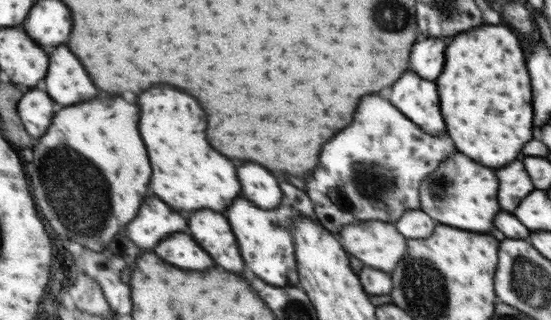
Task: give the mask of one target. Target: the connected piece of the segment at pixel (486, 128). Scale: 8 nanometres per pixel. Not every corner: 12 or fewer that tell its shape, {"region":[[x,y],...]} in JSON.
{"region":[[509,26],[421,40],[447,134],[491,168],[533,140]]}

